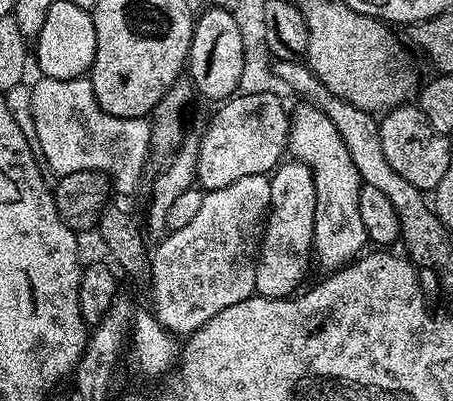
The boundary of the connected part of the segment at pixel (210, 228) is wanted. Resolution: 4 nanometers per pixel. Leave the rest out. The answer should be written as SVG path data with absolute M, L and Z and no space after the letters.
M247 175L229 186L206 191L191 222L158 243L150 257L151 310L171 334L187 336L220 310L256 293L256 259L269 204L269 176Z

